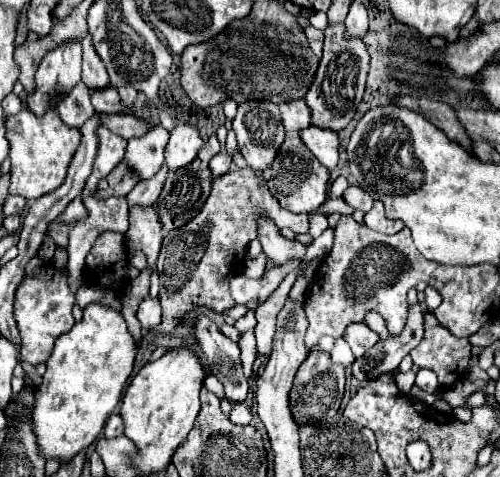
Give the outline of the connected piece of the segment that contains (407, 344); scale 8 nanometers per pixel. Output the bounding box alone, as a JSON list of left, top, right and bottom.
[352,302,424,382]

